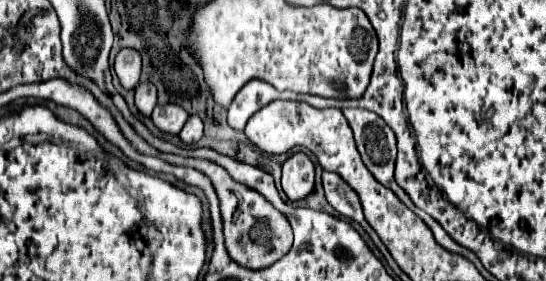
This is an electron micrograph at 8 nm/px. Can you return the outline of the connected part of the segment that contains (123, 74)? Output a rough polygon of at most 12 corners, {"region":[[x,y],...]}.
{"region":[[124,48],[114,70],[126,90],[140,80],[140,54]]}

